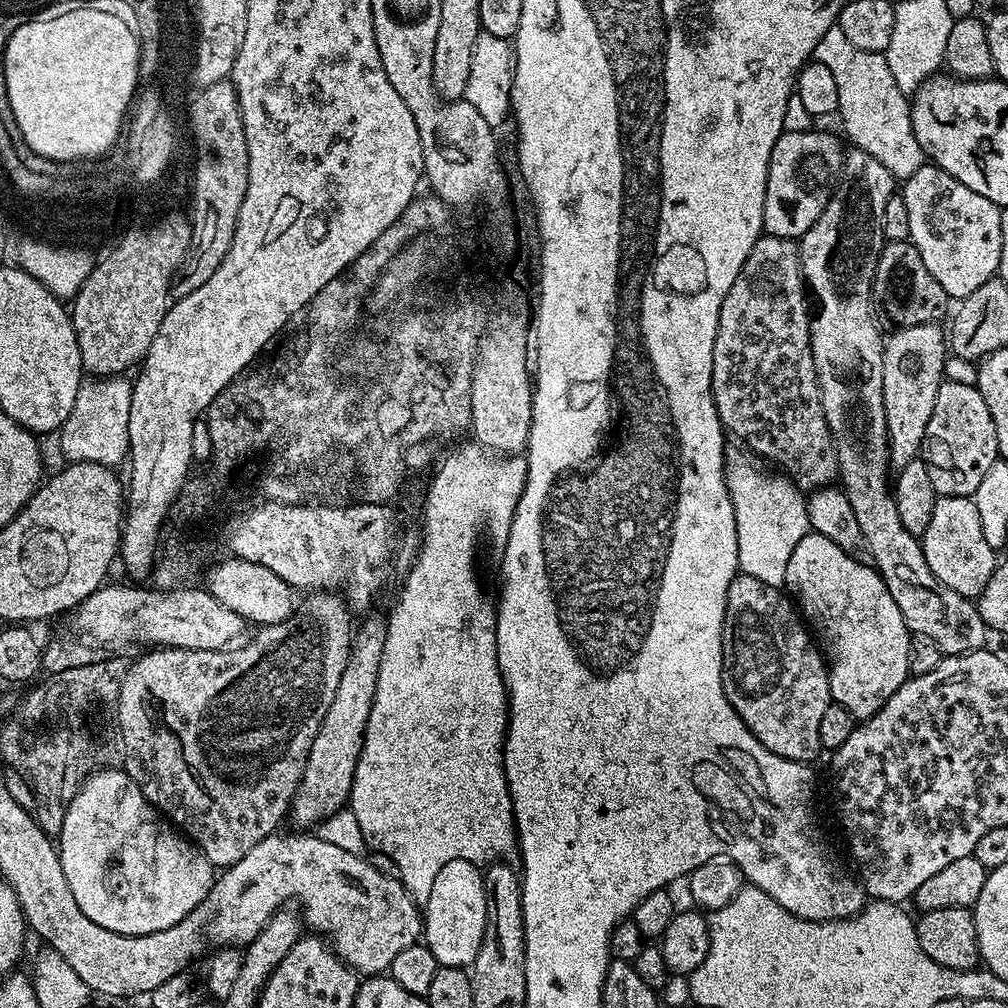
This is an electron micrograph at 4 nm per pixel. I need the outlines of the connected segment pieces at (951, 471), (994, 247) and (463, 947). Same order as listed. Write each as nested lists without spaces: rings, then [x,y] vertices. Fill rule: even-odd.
[[[945,379],[938,390],[938,398],[934,398],[934,414],[930,414],[924,439],[929,445],[932,443],[940,447],[936,457],[928,464],[930,482],[934,482],[937,497],[975,497],[986,470],[990,470],[1000,455],[994,418],[990,418],[990,410],[986,410],[982,394],[975,386],[952,380]]]
[[[924,162],[902,184],[906,215],[910,218],[908,239],[922,254],[926,270],[938,278],[938,286],[949,298],[965,298],[1000,270],[1002,222],[1000,205],[974,194],[958,178],[946,174],[931,162]]]
[[[451,857],[441,864],[438,874],[435,875],[434,884],[426,894],[426,912],[422,922],[422,934],[428,949],[434,954],[439,967],[468,968],[476,960],[478,950],[481,948],[482,938],[485,934],[485,920],[488,917],[485,900],[485,886],[483,871],[478,870],[475,861],[467,857]]]

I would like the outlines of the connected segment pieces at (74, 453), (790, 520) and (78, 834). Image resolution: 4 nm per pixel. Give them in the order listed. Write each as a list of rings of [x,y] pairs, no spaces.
[[[104,378],[99,382],[92,382],[96,384],[85,383],[80,389],[78,398],[74,402],[74,410],[70,410],[68,415],[68,421],[63,424],[63,426],[58,430],[58,437],[60,436],[60,452],[65,456],[65,461],[68,462],[83,462],[86,460],[99,460],[101,462],[116,462],[112,460],[125,459],[126,453],[129,451],[128,443],[128,423],[130,422],[130,408],[132,406],[132,386],[133,381],[131,379],[124,380],[128,378]]]
[[[735,446],[736,448],[725,447],[723,449],[723,479],[724,485],[727,488],[728,501],[732,505],[735,512],[735,527],[736,527],[736,546],[737,546],[737,565],[739,571],[746,576],[753,576],[767,584],[775,584],[777,586],[783,585],[786,578],[786,565],[790,562],[790,554],[794,554],[794,546],[798,546],[798,542],[802,542],[802,538],[808,535],[810,529],[808,527],[808,509],[805,497],[800,496],[797,481],[789,478],[787,475],[781,474],[779,471],[767,472],[764,468],[759,468],[757,457],[751,451],[745,450],[743,447]]]
[[[103,768],[87,775],[77,794],[80,799],[75,800],[68,822],[58,828],[58,851],[62,874],[66,874],[78,910],[82,910],[90,922],[98,922],[98,926],[123,936],[154,934],[191,916],[194,908],[206,898],[214,881],[214,865],[204,853],[181,835],[160,809],[144,797],[128,773],[119,768]]]

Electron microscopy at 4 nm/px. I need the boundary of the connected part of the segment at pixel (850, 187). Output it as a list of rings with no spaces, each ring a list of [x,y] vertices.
[[[852,146],[848,148],[849,152],[844,156],[844,180],[840,180],[831,189],[827,202],[824,203],[824,209],[818,214],[818,220],[814,222],[814,226],[810,226],[810,230],[806,230],[806,234],[801,236],[798,241],[798,257],[800,265],[800,275],[803,277],[803,283],[806,285],[807,291],[810,293],[810,300],[816,303],[816,312],[811,313],[808,322],[808,346],[812,356],[812,369],[816,372],[816,386],[820,389],[820,406],[824,415],[824,422],[828,427],[828,435],[830,437],[831,447],[834,449],[834,464],[838,469],[838,480],[842,485],[842,490],[846,494],[846,498],[850,502],[850,510],[854,510],[854,518],[858,520],[858,527],[862,530],[862,538],[868,547],[868,554],[871,563],[877,572],[886,582],[886,586],[890,590],[890,598],[894,598],[894,602],[898,602],[898,610],[902,610],[902,618],[906,622],[909,633],[917,636],[925,636],[933,640],[940,648],[944,656],[957,656],[963,652],[978,652],[985,647],[984,644],[990,637],[990,629],[985,624],[984,619],[980,616],[979,607],[969,597],[958,594],[958,590],[950,590],[950,586],[946,586],[942,582],[938,582],[938,578],[934,578],[934,574],[930,570],[930,566],[926,566],[926,558],[924,557],[924,545],[917,537],[910,534],[910,530],[906,530],[906,526],[902,524],[902,518],[898,514],[898,506],[896,505],[896,497],[894,495],[893,485],[890,483],[890,472],[888,476],[888,468],[890,469],[890,453],[888,450],[888,427],[886,426],[886,406],[882,398],[882,362],[884,361],[884,342],[885,333],[880,333],[880,324],[876,321],[876,312],[878,316],[878,302],[874,293],[876,271],[878,270],[878,262],[880,261],[880,251],[886,243],[884,239],[884,231],[882,230],[882,210],[886,210],[886,202],[894,195],[894,179],[889,174],[881,162],[870,154],[863,152],[858,147]]]

